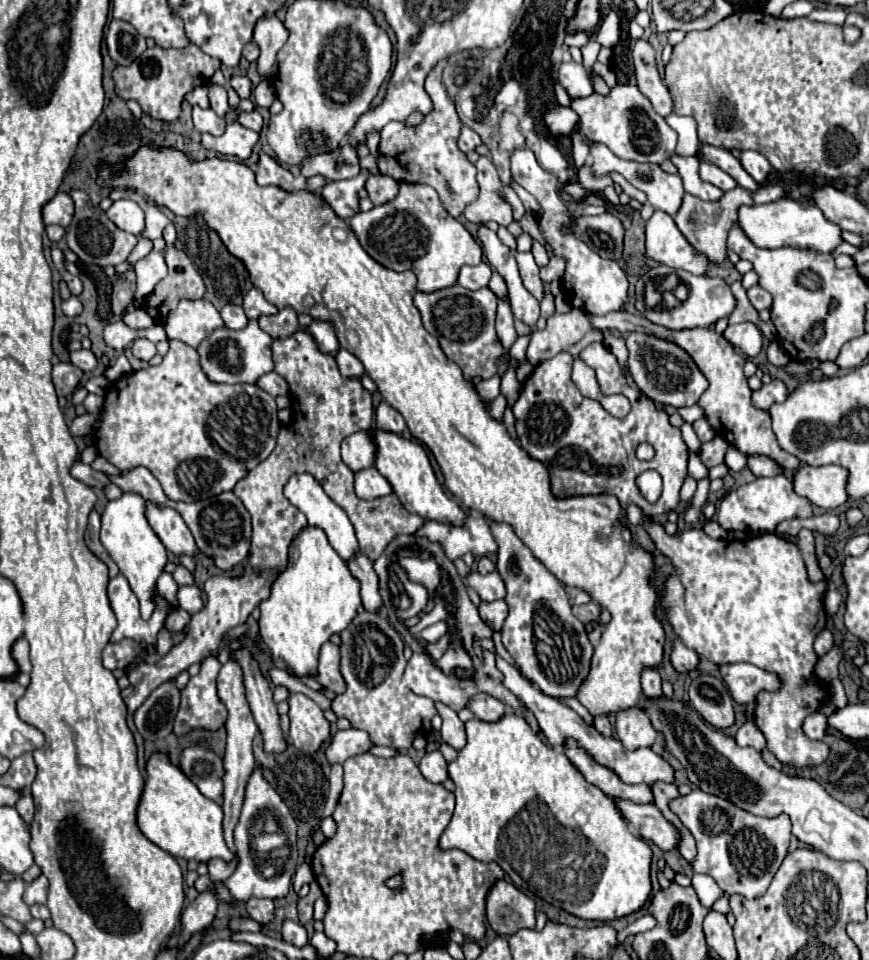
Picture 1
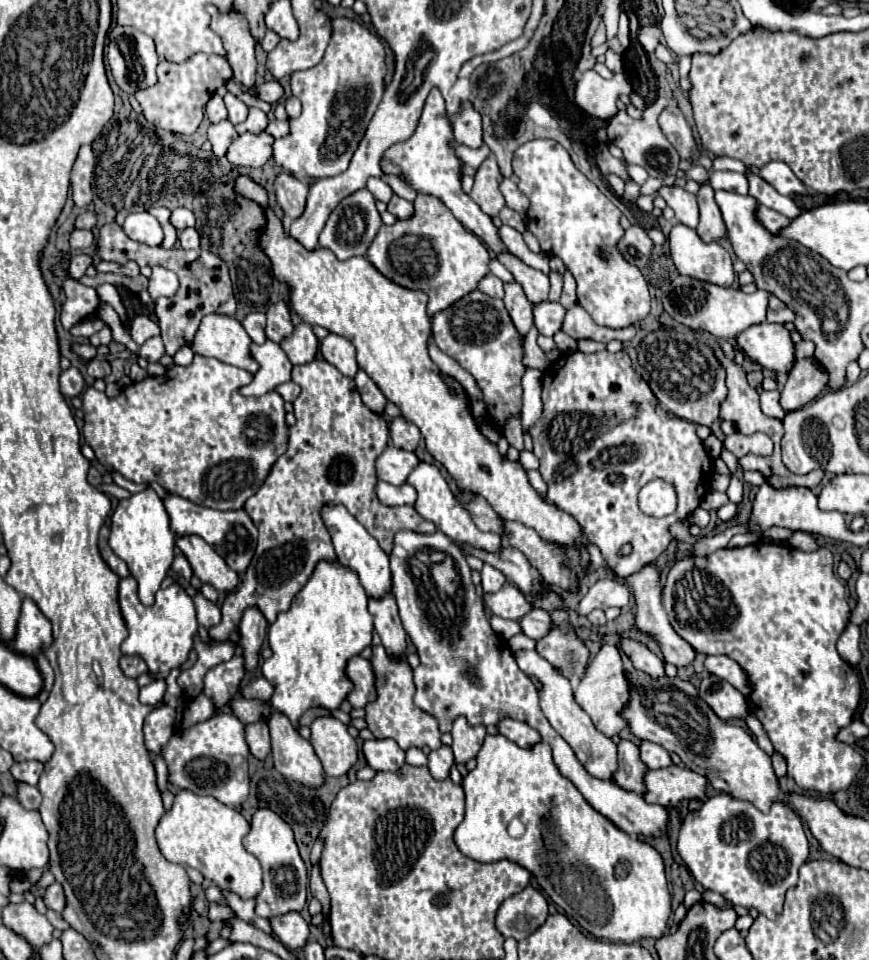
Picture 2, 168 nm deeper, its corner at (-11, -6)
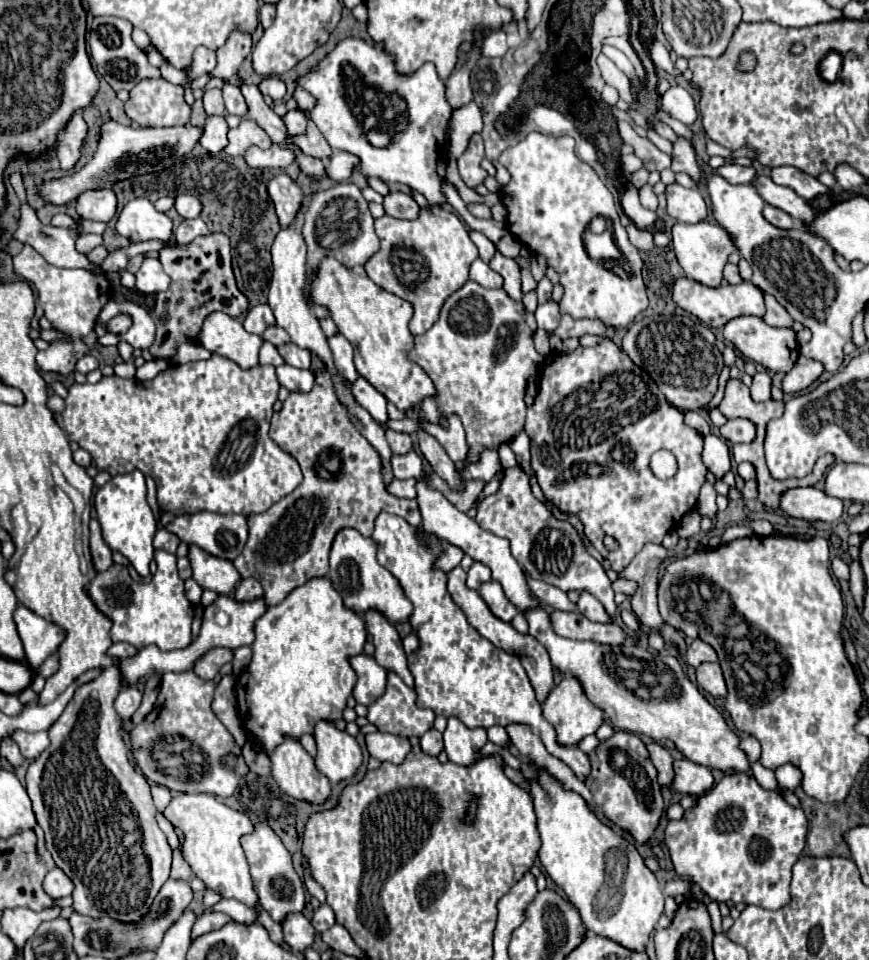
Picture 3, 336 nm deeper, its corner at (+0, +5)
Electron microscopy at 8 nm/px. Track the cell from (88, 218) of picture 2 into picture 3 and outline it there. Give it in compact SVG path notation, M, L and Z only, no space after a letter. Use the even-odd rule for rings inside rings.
M112 189L104 191L86 191L76 201L76 211L82 219L94 219L108 223L118 209L118 197Z

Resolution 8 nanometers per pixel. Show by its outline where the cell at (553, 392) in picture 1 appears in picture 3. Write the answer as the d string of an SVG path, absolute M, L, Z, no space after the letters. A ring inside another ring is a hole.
M604 339L594 347L578 347L574 353L554 355L542 367L540 389L526 415L526 433L530 437L532 469L538 475L544 497L560 511L574 513L582 519L588 539L602 557L612 561L614 571L626 569L646 543L662 543L664 535L676 529L686 513L696 509L700 487L706 483L708 469L700 459L702 435L684 423L684 413L666 401L652 377L636 367L612 339ZM660 449L672 451L678 459L676 475L666 481L658 479L650 469L650 457ZM604 535L618 541L614 551L604 545Z

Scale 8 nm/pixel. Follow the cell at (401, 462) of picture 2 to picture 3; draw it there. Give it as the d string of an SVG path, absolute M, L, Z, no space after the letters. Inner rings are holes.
M410 451L408 455L394 455L392 457L392 471L396 479L420 479L424 475L420 457Z

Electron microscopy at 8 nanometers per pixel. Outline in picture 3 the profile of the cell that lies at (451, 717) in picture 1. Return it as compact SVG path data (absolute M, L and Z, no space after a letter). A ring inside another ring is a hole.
M450 717L444 731L444 749L448 759L456 765L468 767L480 759L480 751L488 741L486 729L468 729L460 719Z

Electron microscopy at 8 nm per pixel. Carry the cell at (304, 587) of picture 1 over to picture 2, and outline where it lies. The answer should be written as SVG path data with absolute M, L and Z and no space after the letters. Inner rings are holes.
M339 558L319 560L307 584L293 598L291 608L287 612L279 612L277 620L269 626L269 632L267 632L273 656L263 662L261 670L263 670L263 676L275 688L271 698L271 710L287 714L291 724L297 726L299 716L307 708L317 708L317 706L327 710L339 708L339 704L347 698L351 690L351 682L345 676L345 664L349 658L353 658L355 654L359 654L363 648L371 644L371 630L373 630L373 616L367 610L367 594L359 584L355 570L341 564Z

